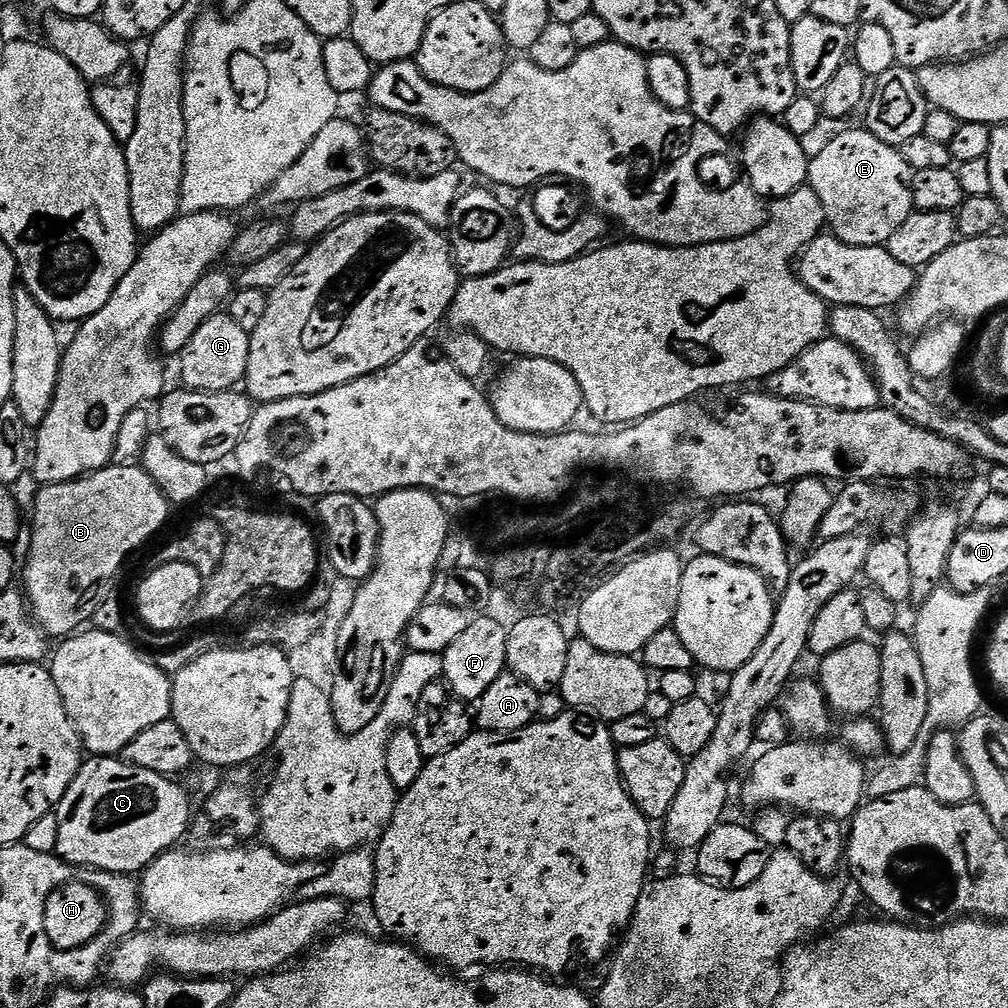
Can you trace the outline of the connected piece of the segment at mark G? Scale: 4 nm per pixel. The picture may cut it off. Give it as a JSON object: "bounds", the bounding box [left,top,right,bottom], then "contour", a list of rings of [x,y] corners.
{"bounds":[178,314,251,392],"contour":[[[227,314],[206,318],[206,322],[198,326],[198,334],[190,338],[178,356],[183,387],[193,392],[227,392],[235,389],[243,381],[248,369],[251,341],[250,333],[242,330],[242,326],[238,326],[238,322],[234,322],[234,318]]]}

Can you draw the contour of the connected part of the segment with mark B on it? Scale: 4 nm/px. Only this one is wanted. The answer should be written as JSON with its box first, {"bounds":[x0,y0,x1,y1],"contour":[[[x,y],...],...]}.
{"bounds":[22,462,170,638],"contour":[[[116,462],[78,480],[43,485],[36,495],[36,505],[30,510],[32,545],[28,548],[28,565],[22,568],[22,591],[40,631],[52,638],[67,638],[83,629],[98,606],[109,599],[111,592],[108,591],[128,555],[138,551],[167,522],[168,511],[170,505],[164,491],[140,466],[131,468],[128,464]]]}

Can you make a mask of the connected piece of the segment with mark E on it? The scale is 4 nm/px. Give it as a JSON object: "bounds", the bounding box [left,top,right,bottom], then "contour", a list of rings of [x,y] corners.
{"bounds":[807,127,912,248],"contour":[[[867,127],[852,128],[849,132],[840,132],[817,156],[808,161],[807,183],[818,194],[824,207],[824,219],[827,227],[842,242],[878,248],[887,245],[888,239],[912,215],[912,173],[899,147],[879,140]]]}

